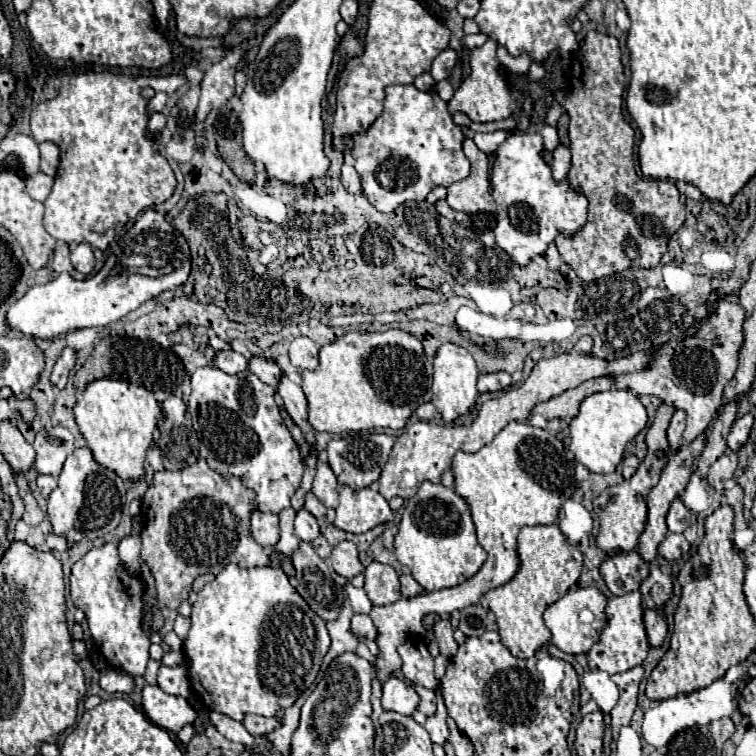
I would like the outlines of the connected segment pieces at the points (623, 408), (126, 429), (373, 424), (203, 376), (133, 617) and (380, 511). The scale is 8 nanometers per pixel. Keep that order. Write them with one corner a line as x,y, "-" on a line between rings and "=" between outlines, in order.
608,390
588,396
578,414
570,420
570,444
568,448
574,452
576,462
584,464
594,474
614,472
622,460
626,444
644,430
648,422
646,408
640,404
638,396
628,390
=
94,380
76,402
74,418
98,464
124,480
140,480
144,476
144,456
152,444
152,432
160,418
160,404
154,400
152,392
124,380
=
402,330
346,332
344,336
320,348
320,364
316,370
302,370
302,390
308,400
308,424
314,432
344,434
372,428
400,430
420,404
430,402
430,386
432,364
424,356
420,340
=
206,366
192,374
188,412
208,466
222,476
238,476
244,486
256,492
256,508
260,512
278,514
290,506
290,498
300,488
304,462
280,416
274,394
276,390
250,370
230,376
214,366
=
116,544
94,548
72,566
70,598
74,606
84,610
90,634
100,646
100,652
106,658
108,666
122,670
132,678
144,676
146,664
150,660
150,638
142,628
142,594
144,580
126,570
=
348,486
340,490
340,504
334,518
336,528
352,534
364,534
374,526
392,520
394,514
388,502
376,490
364,488
360,492
354,492

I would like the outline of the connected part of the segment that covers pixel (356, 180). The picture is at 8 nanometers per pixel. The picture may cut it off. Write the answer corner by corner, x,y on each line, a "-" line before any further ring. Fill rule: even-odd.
344,162
342,166
342,184
350,194
360,194
360,176
354,170
354,166
350,162

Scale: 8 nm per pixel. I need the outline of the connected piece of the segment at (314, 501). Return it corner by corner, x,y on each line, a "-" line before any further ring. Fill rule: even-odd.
308,492
308,494
304,496
304,508
306,508
310,514
314,514
316,518
320,518
320,516
326,514
326,506
324,506
312,492

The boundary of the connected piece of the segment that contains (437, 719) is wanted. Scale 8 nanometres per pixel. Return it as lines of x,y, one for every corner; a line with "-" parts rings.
438,706
436,714
430,716
424,724
426,732
428,732
431,740
436,744
444,744
448,740
448,726
446,726
446,708

